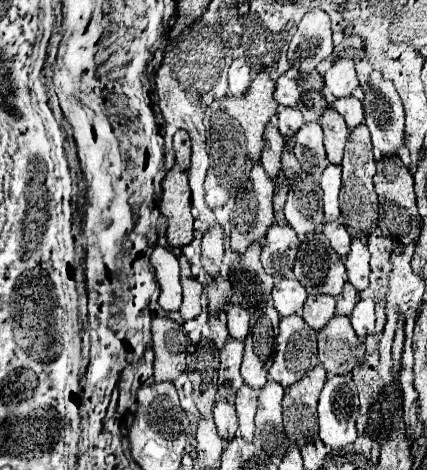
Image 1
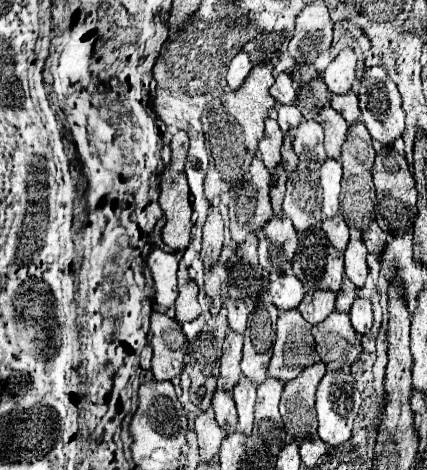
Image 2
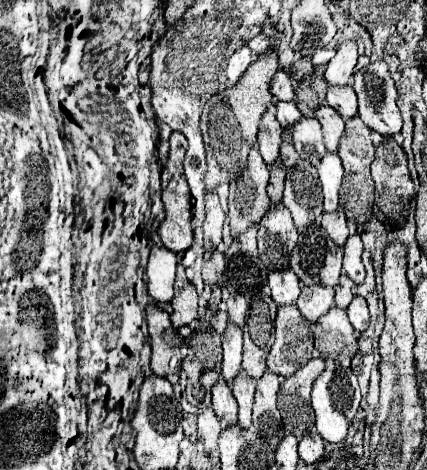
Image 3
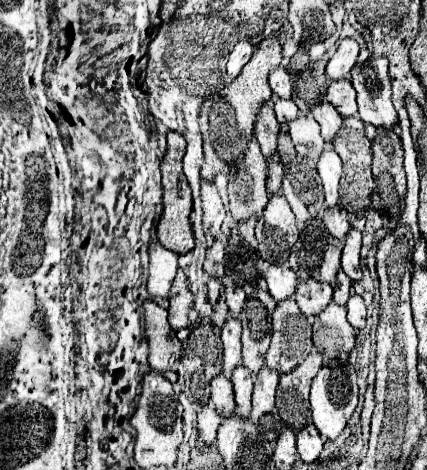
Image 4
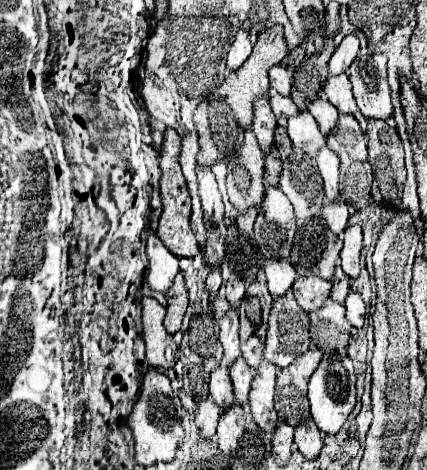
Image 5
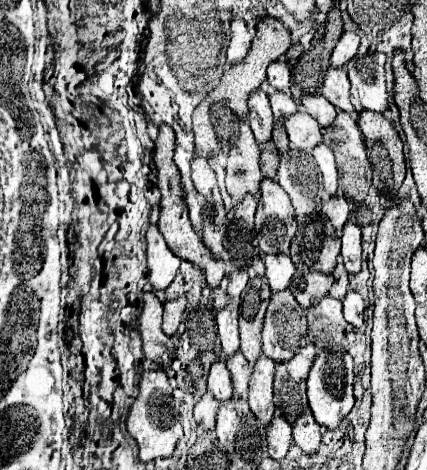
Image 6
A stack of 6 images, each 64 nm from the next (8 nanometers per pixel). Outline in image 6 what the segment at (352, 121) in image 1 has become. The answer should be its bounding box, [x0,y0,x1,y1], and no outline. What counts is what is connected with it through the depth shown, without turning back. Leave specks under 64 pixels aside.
[322,68,356,114]

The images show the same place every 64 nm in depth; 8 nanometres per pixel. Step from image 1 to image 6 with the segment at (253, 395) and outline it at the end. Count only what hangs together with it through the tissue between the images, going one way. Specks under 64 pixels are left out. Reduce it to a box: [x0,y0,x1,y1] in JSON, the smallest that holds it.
[226,352,252,398]

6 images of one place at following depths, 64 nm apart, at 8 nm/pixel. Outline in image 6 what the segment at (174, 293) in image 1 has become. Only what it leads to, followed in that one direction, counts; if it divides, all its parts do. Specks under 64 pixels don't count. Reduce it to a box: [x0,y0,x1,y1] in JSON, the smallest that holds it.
[146,224,180,290]

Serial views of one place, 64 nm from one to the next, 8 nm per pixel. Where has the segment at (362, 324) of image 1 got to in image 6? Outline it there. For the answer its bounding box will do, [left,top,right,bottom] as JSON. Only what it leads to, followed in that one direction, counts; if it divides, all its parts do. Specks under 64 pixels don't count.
[342,290,366,328]

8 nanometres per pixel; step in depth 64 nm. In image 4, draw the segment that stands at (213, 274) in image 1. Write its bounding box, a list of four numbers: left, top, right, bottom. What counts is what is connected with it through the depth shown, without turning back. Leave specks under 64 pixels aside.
[202,182,226,240]

